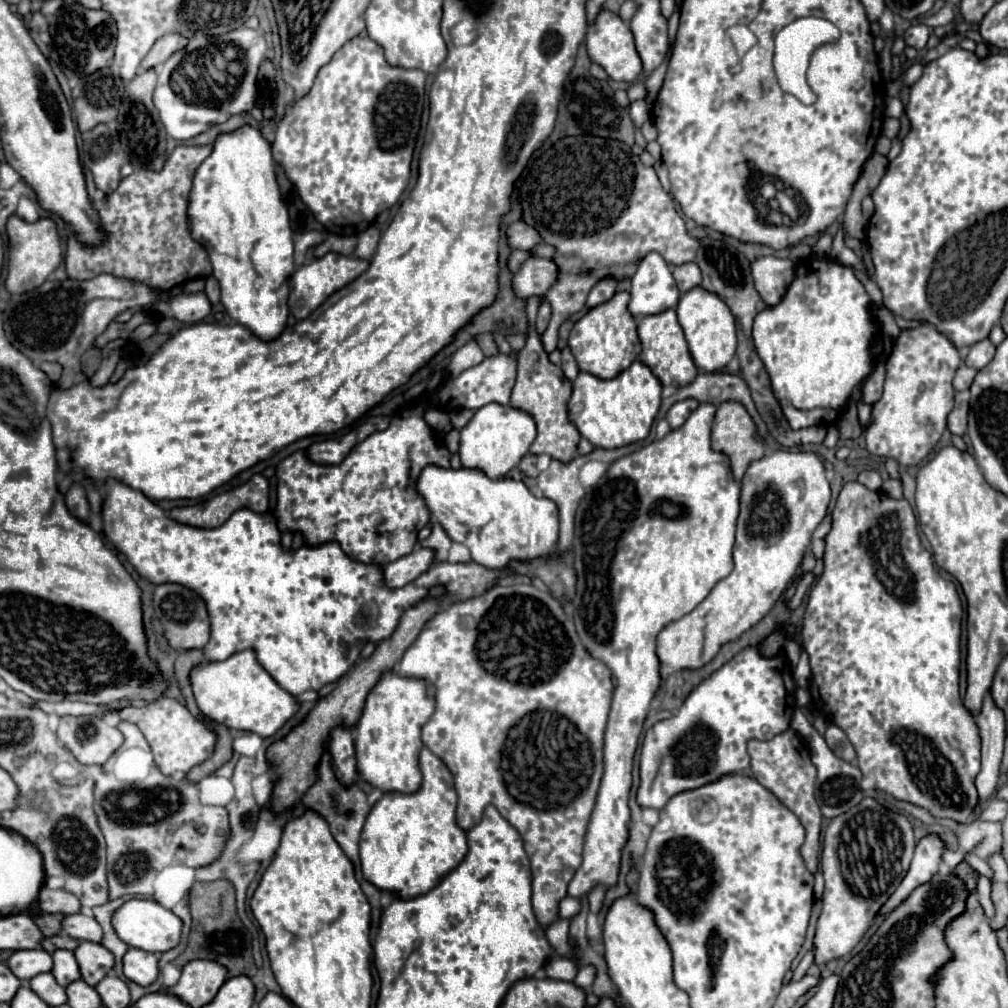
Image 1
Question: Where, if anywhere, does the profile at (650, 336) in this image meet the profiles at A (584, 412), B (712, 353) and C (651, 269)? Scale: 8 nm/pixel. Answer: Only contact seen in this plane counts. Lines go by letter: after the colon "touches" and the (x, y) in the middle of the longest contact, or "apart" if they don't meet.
A: touches (651, 371)
B: touches (686, 340)
C: touches (656, 312)

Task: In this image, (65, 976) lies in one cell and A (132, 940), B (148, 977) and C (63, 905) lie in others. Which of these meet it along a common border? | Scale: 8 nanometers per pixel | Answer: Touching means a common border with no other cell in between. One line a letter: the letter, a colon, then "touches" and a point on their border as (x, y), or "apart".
A: apart
B: apart
C: apart

